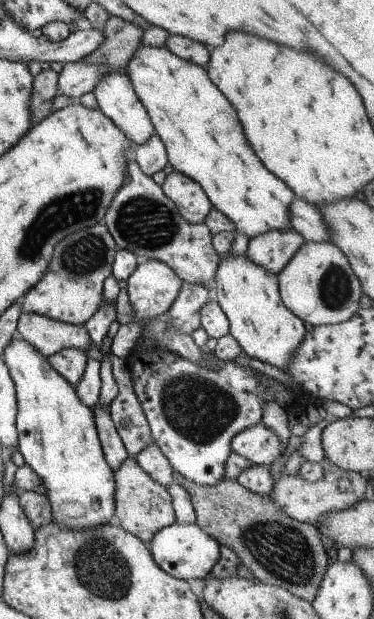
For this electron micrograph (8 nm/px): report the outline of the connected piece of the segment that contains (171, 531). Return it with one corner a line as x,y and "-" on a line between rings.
174,522
153,533
146,546
158,567
184,581
204,580
220,555
218,542
196,524

